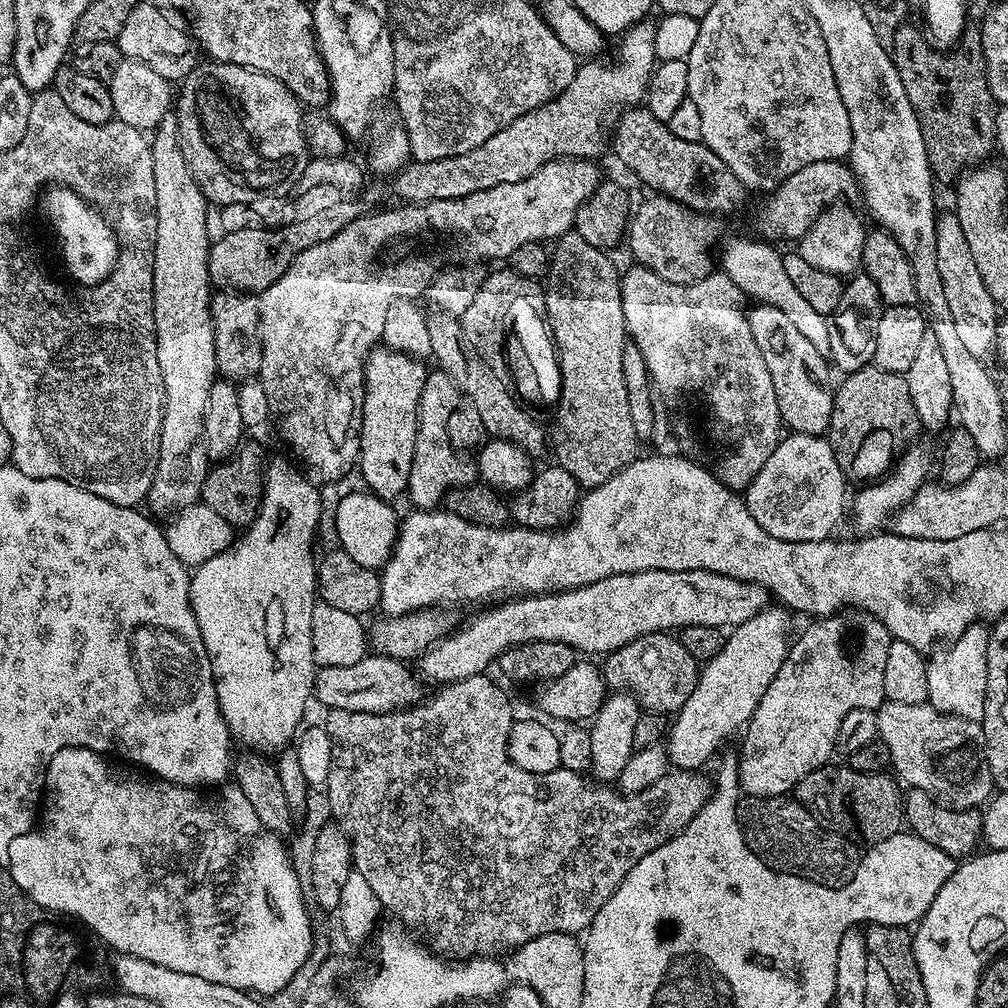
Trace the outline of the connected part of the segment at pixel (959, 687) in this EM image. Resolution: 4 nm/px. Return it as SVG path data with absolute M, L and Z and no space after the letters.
M977 622L947 646L931 653L927 661L927 703L932 704L939 712L944 712L947 716L961 716L967 720L983 721L988 673L986 670L988 634L989 629L983 623Z

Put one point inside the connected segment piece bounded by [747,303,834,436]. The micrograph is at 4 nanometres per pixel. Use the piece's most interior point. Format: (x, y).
(800, 375)

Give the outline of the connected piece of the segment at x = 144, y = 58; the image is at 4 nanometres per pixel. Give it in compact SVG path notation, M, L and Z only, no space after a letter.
M150 2L137 3L136 8L126 18L126 26L122 26L115 44L120 48L121 57L129 60L140 60L150 70L162 74L170 82L183 81L184 77L196 67L198 57L192 53L194 40L187 31L184 32L176 24L168 21L169 13L163 8L156 8Z

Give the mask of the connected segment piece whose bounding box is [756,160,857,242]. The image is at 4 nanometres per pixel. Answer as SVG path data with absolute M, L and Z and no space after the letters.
M823 160L810 166L802 166L790 178L776 185L767 193L764 205L756 212L756 224L760 227L759 235L765 241L776 242L779 236L799 238L807 228L816 223L816 217L829 206L835 205L839 196L857 187L856 178L847 163L839 160Z

